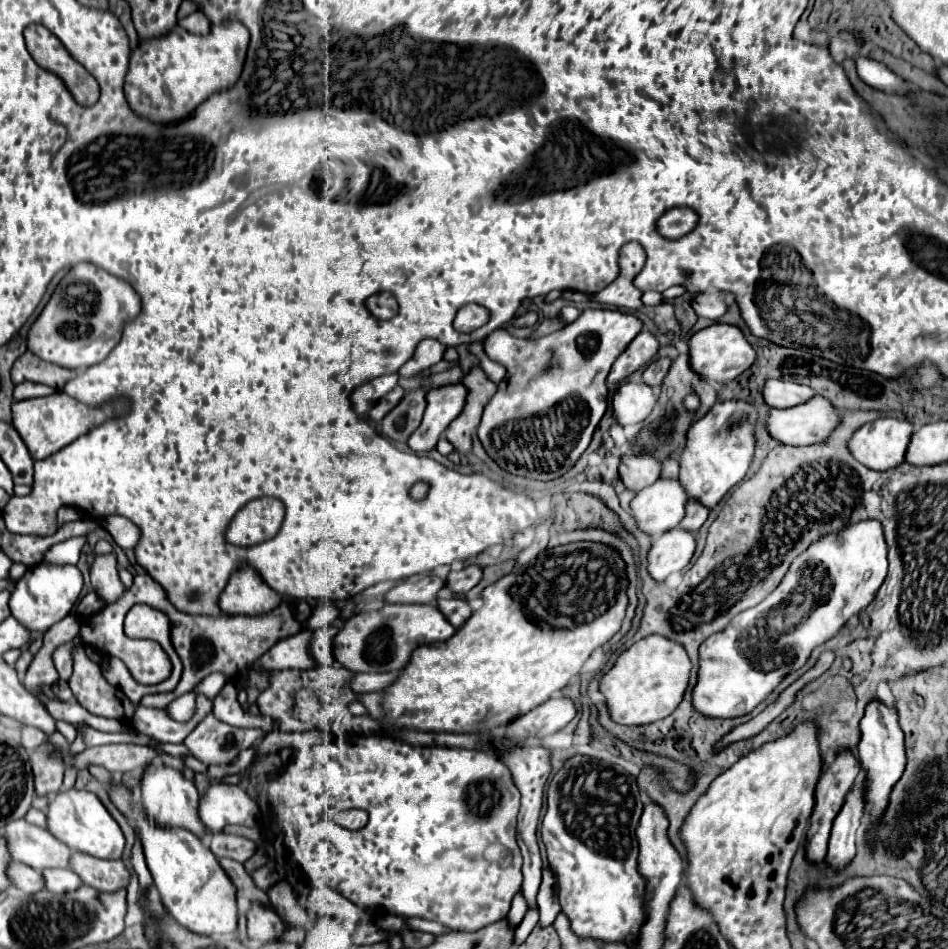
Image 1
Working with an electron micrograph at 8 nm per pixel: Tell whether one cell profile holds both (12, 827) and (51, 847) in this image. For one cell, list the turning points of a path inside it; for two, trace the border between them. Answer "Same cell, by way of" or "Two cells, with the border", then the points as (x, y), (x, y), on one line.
Same cell, by way of (49, 845)

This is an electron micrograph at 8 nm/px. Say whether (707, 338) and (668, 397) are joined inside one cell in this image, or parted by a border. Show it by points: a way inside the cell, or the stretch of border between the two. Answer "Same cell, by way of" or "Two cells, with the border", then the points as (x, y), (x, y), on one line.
Two cells, with the border (688, 353), (688, 365), (691, 367), (692, 373), (697, 374), (704, 381), (717, 387)

